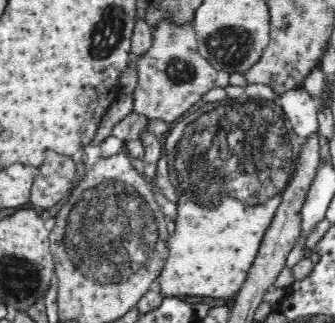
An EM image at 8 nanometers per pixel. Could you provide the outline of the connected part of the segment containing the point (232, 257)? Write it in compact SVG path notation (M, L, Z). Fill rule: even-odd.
M248 95L239 99L199 102L166 133L164 156L168 160L170 182L176 188L178 201L175 232L168 239L168 259L157 277L164 297L198 295L226 303L240 291L282 201L283 191L296 171L300 140L277 104L252 99Z

